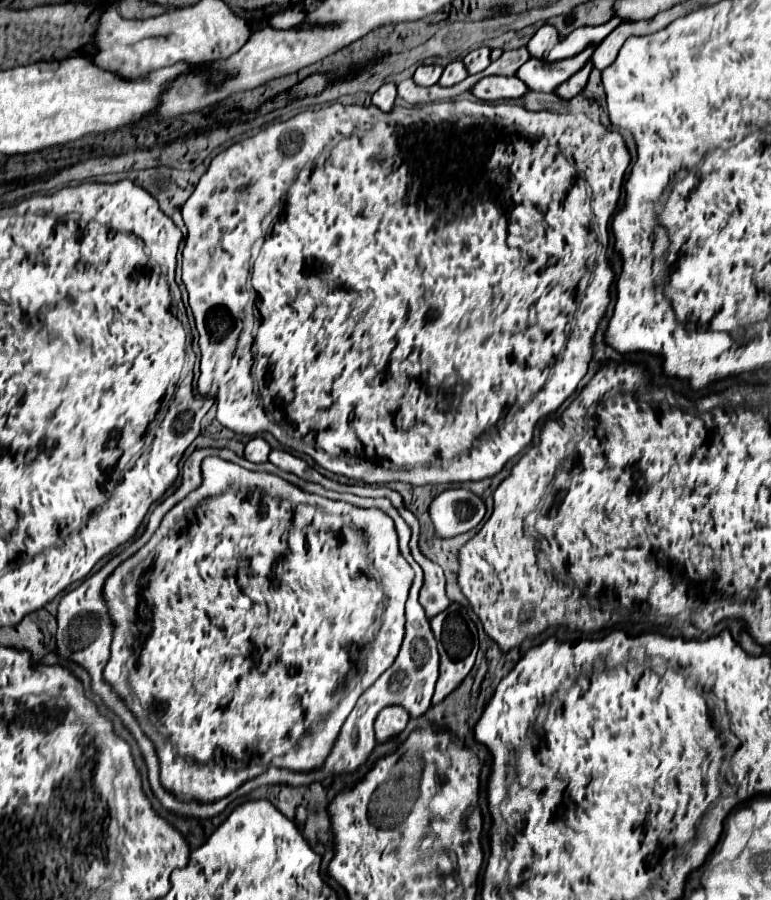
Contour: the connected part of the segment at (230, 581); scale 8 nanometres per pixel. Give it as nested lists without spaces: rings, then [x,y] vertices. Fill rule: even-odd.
[[[209,457],[209,459],[205,459],[205,463],[203,463],[203,483],[201,483],[201,487],[199,487],[197,491],[189,493],[181,503],[177,503],[177,505],[165,515],[163,523],[160,524],[150,541],[127,559],[125,563],[109,577],[109,583],[105,583],[105,599],[109,599],[109,615],[113,615],[113,619],[117,619],[117,627],[119,627],[119,629],[117,629],[117,635],[113,637],[111,659],[109,659],[107,667],[105,667],[105,679],[115,687],[115,691],[117,691],[119,695],[123,695],[123,697],[127,699],[129,707],[133,709],[133,713],[137,715],[137,719],[141,721],[143,731],[155,741],[155,745],[157,745],[157,755],[159,755],[159,761],[161,761],[161,783],[163,783],[163,787],[169,789],[169,791],[175,791],[175,795],[179,795],[181,799],[217,801],[217,799],[229,795],[233,789],[237,789],[245,779],[251,779],[251,777],[263,773],[263,771],[265,771],[267,767],[271,767],[271,765],[283,765],[283,767],[289,767],[289,769],[293,769],[293,771],[301,771],[301,769],[303,769],[303,771],[305,771],[305,769],[311,771],[313,767],[321,767],[321,763],[325,761],[325,755],[329,753],[329,747],[333,745],[333,739],[339,735],[339,729],[341,729],[341,725],[345,723],[345,719],[347,719],[347,715],[351,713],[351,709],[355,707],[359,695],[361,695],[369,685],[373,685],[373,681],[377,681],[377,677],[379,677],[385,669],[389,669],[389,667],[393,665],[393,661],[395,661],[395,657],[397,657],[397,653],[399,653],[401,639],[403,639],[403,633],[405,633],[405,629],[403,629],[403,625],[405,625],[405,601],[407,601],[407,595],[409,595],[409,587],[411,587],[411,583],[413,583],[413,575],[415,575],[415,573],[413,573],[411,565],[405,561],[405,557],[403,557],[401,551],[399,551],[397,533],[395,533],[393,521],[391,521],[391,517],[385,515],[383,511],[379,511],[379,509],[357,509],[357,507],[353,507],[353,505],[349,505],[349,503],[331,501],[331,499],[325,499],[325,497],[319,497],[319,495],[309,495],[309,493],[301,491],[299,487],[295,487],[295,485],[291,485],[291,483],[287,483],[287,481],[275,477],[275,475],[269,475],[269,473],[253,473],[253,471],[247,471],[247,469],[243,469],[243,467],[239,467],[239,465],[231,463],[231,461],[221,459],[221,457]],[[155,543],[159,543],[159,545],[155,547],[155,559],[153,559],[153,563],[145,569],[145,579],[143,579],[143,575],[141,575],[139,579],[129,579],[129,581],[127,581],[127,577],[130,577],[130,572],[149,555],[150,550],[154,549]],[[125,591],[127,591],[127,595],[129,595],[129,607],[137,607],[137,623],[135,623],[133,619],[129,619],[129,607],[127,607]],[[135,632],[139,632],[137,633],[137,643],[135,643],[135,647],[139,649],[139,657],[137,657],[137,661],[129,663],[129,669],[131,669],[131,671],[129,671],[129,669],[127,669],[127,661],[129,661],[129,657],[133,657],[133,649],[131,649],[129,645],[129,636],[135,634]],[[153,681],[155,681],[155,687],[159,689],[159,691],[157,691],[157,697],[160,697],[160,705],[153,705],[153,707],[151,707],[151,705],[143,705],[141,699],[149,699],[149,695],[153,695],[153,691],[155,691]]]

